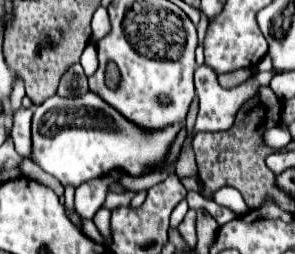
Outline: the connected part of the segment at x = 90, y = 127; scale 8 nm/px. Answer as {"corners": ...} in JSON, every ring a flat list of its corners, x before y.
{"corners":[[95,92,75,98,51,96,35,108,33,114,33,162,53,174,63,186,79,186,87,180,121,170,131,176,161,172,179,130,185,124,173,124,163,130,147,130,105,104]]}

